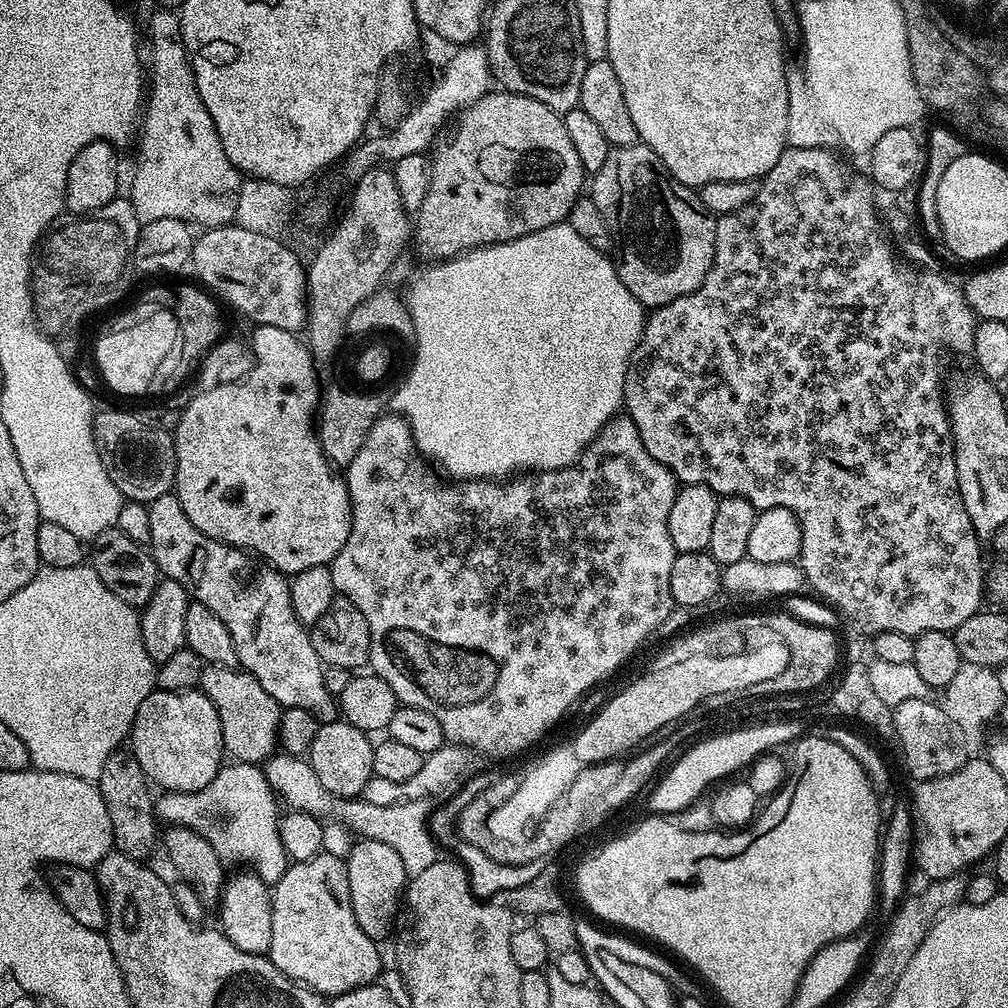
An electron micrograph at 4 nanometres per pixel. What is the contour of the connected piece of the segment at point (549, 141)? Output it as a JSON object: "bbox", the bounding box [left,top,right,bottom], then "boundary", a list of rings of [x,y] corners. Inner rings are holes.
{"bbox":[414,90,586,262],"boundary":[[[490,90],[482,98],[478,98],[478,102],[474,102],[455,117],[454,123],[437,139],[431,149],[430,167],[432,173],[430,174],[430,186],[426,190],[426,198],[422,198],[419,208],[414,212],[414,244],[416,240],[421,254],[429,256],[427,259],[432,262],[461,256],[463,252],[470,252],[474,248],[485,248],[491,244],[505,244],[511,240],[522,238],[526,234],[534,234],[538,230],[546,230],[555,224],[565,223],[571,213],[571,208],[586,188],[586,173],[582,166],[582,158],[578,158],[578,153],[574,150],[574,146],[570,142],[570,134],[566,134],[563,115],[550,110],[550,106],[546,106],[534,98],[526,98],[517,92],[503,90]]]}

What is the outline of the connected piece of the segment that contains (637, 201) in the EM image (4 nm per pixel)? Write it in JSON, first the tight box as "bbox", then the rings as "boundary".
{"bbox":[590,142,717,309],"boundary":[[[637,142],[612,148],[602,170],[591,177],[590,197],[597,204],[612,235],[616,272],[622,278],[626,290],[630,290],[630,294],[634,294],[634,298],[638,298],[645,309],[658,309],[663,304],[674,302],[700,289],[712,268],[717,217],[708,212],[706,206],[702,206],[699,191],[687,188],[670,175],[658,154],[654,154],[654,150],[650,150],[647,144]]]}

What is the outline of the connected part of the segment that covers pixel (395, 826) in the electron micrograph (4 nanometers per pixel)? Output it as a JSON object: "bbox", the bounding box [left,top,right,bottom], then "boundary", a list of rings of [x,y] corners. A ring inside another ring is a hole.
{"bbox":[263,752,438,877],"boundary":[[[278,752],[270,756],[263,764],[264,777],[267,778],[268,784],[271,786],[274,793],[279,796],[279,799],[288,804],[291,811],[298,811],[311,815],[321,822],[339,824],[342,828],[349,830],[351,833],[358,833],[359,837],[363,839],[374,839],[376,841],[384,842],[388,846],[394,848],[399,854],[406,870],[407,877],[414,877],[422,874],[423,870],[433,864],[438,858],[438,846],[432,838],[430,827],[430,807],[427,801],[413,800],[400,801],[394,806],[373,806],[366,803],[360,798],[349,798],[332,794],[326,790],[321,783],[317,782],[317,775],[311,763],[296,755],[295,753]]]}

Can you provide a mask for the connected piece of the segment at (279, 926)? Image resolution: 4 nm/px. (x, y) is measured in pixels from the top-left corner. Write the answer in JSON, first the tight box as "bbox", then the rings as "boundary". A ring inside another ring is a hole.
{"bbox":[267,854,382,998],"boundary":[[[319,854],[310,857],[308,860],[289,863],[288,868],[282,874],[282,878],[271,889],[272,894],[272,933],[270,934],[270,948],[267,957],[278,970],[282,970],[282,974],[286,974],[291,980],[304,987],[312,989],[313,992],[320,993],[325,998],[333,996],[341,996],[355,988],[361,988],[367,984],[377,983],[382,976],[382,967],[380,968],[380,948],[378,944],[372,941],[359,929],[358,922],[354,918],[354,910],[351,909],[350,886],[347,880],[347,870],[345,861],[336,854]]]}

